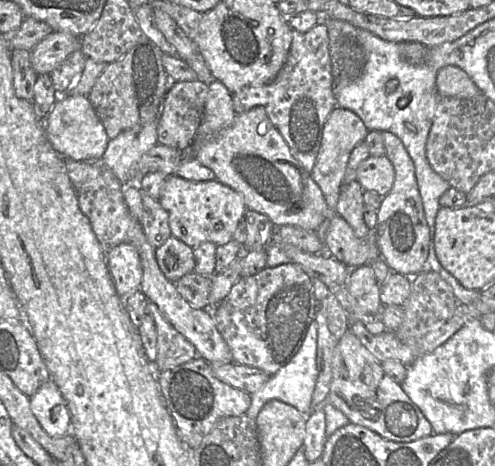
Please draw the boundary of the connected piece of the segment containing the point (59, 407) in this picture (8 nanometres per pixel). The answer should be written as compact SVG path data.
M52 381L45 382L35 394L30 397L31 410L44 431L53 438L63 437L71 431L70 412L58 386Z

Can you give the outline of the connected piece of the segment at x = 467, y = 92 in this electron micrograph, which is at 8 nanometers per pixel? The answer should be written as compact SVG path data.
M457 66L442 67L436 75L438 95L442 97L472 98L479 88L471 78Z

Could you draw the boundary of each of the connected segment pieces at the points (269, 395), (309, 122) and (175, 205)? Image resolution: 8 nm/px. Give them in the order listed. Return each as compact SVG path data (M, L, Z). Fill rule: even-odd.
M314 320L307 330L301 347L290 362L273 374L262 388L251 394L251 404L245 413L249 418L256 420L263 406L273 399L280 400L293 406L304 415L311 413L312 396L318 378L317 338L318 324Z
M319 21L307 32L292 29L289 54L275 79L265 85L244 87L232 94L232 100L236 114L256 106L264 107L292 156L311 174L321 145L325 121L336 106L326 24Z
M175 174L167 176L159 202L168 213L171 234L192 249L204 242L217 246L228 243L248 211L243 197L217 179L189 181Z

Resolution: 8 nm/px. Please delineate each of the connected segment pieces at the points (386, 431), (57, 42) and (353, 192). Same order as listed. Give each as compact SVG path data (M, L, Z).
M348 329L335 347L332 359L332 380L326 401L340 410L349 422L358 424L394 442L412 442L433 433L430 422L387 375L381 363Z
M52 32L30 51L30 61L37 75L50 74L78 49L81 49L81 37L67 32Z
M356 181L343 183L336 206L336 214L341 216L359 238L372 237L372 232L363 220L363 188Z

